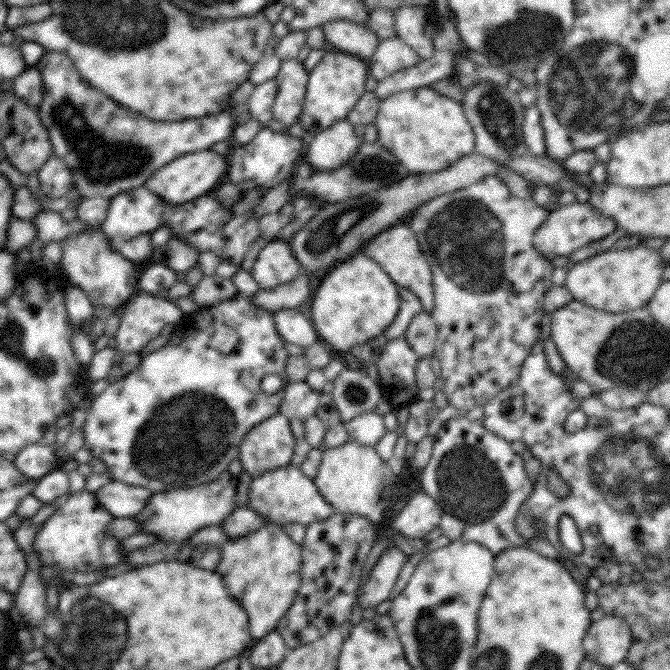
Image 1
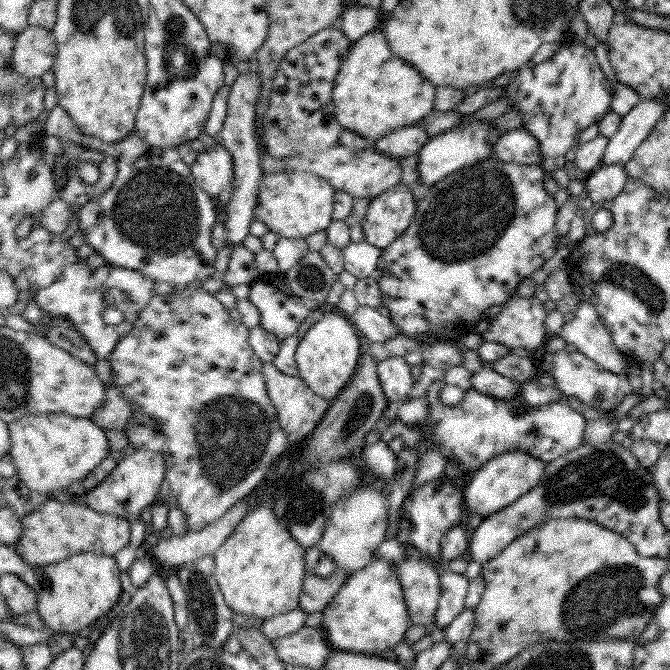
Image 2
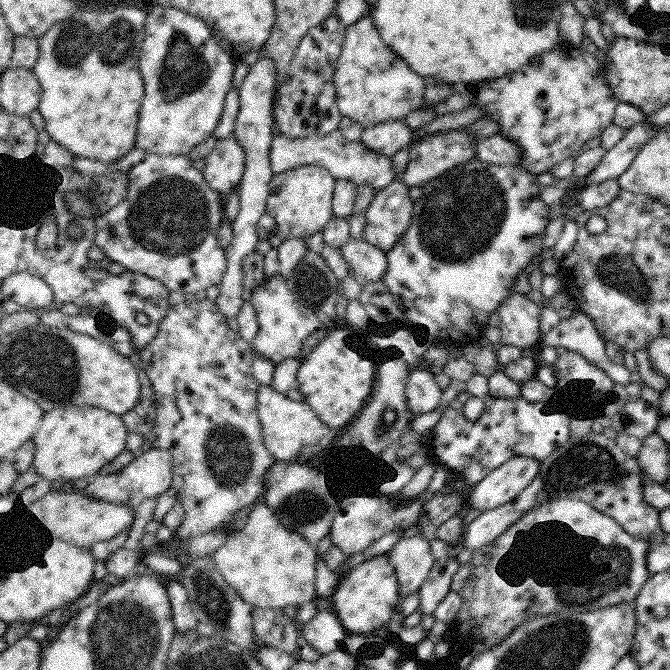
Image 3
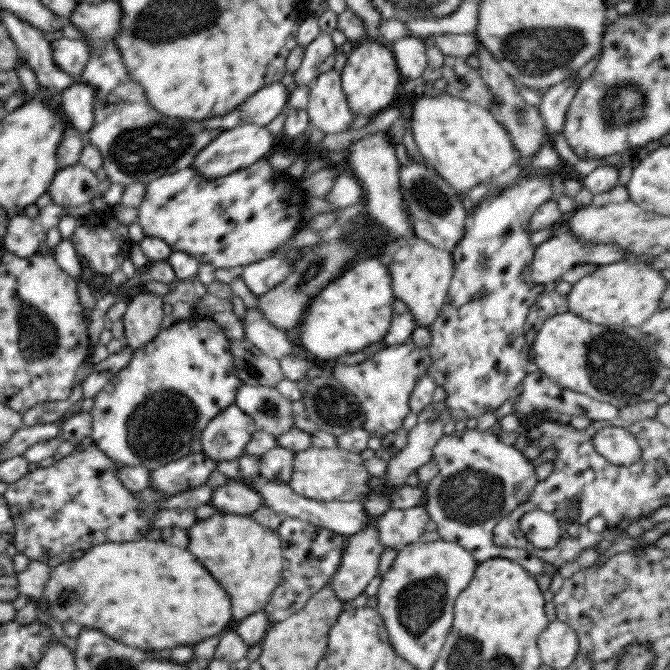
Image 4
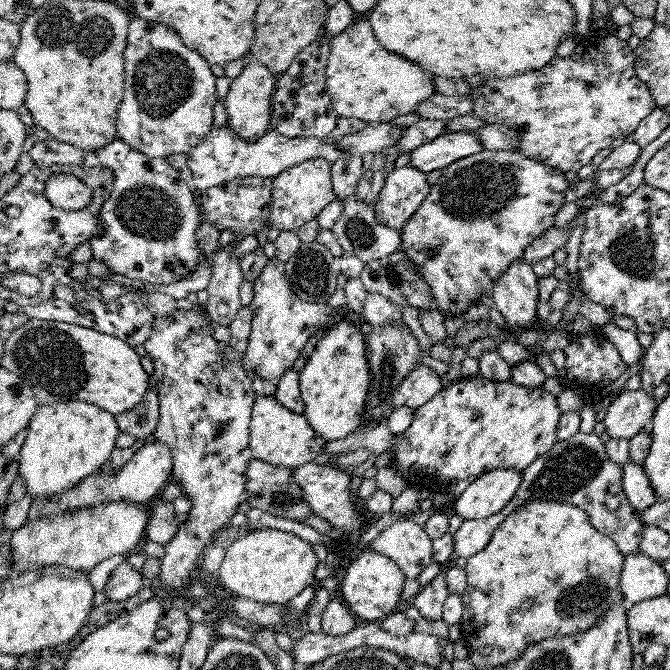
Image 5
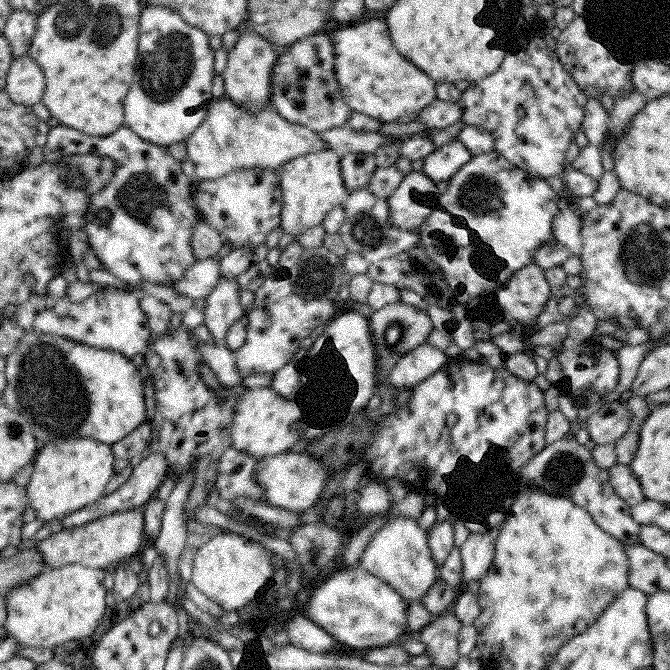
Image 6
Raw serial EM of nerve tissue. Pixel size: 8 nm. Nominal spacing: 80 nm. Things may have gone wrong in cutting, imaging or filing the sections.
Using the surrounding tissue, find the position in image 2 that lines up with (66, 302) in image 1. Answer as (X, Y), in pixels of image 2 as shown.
(611, 348)

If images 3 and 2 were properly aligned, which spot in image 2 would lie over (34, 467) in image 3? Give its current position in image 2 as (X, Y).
(25, 481)

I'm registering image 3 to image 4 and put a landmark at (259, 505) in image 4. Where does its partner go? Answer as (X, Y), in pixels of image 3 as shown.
(356, 141)

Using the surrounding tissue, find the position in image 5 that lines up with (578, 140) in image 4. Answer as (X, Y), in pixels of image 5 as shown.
(163, 610)

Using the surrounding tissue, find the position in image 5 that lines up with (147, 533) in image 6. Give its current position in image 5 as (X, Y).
(153, 530)

